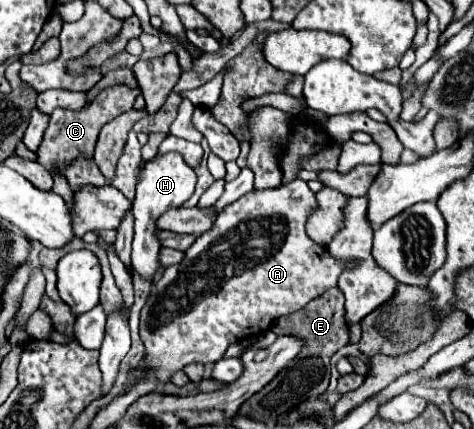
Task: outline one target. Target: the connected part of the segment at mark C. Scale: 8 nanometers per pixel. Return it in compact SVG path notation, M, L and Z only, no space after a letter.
M114 85L114 87L106 87L104 91L100 91L94 101L90 103L90 107L82 109L82 111L68 111L68 109L56 109L54 115L50 115L50 123L46 127L44 133L44 141L40 145L40 149L36 151L36 161L46 167L48 171L60 171L64 173L64 167L70 165L74 159L78 159L80 155L84 157L92 157L94 155L94 145L98 139L100 129L112 121L114 117L122 115L124 111L130 111L136 97L140 95L140 89L130 89L126 85Z

